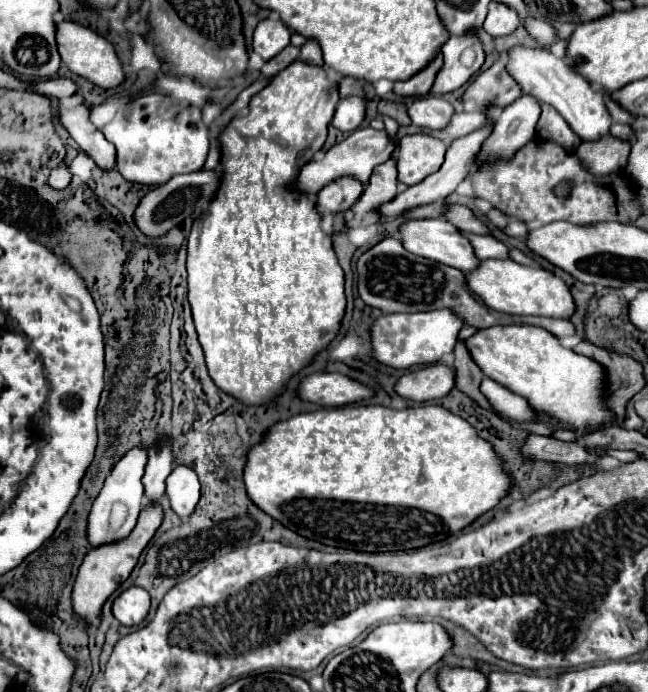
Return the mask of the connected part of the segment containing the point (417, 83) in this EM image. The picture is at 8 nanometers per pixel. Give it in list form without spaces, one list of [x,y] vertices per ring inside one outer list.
[[[439,54],[435,58],[435,62],[431,62],[431,66],[427,66],[427,70],[415,74],[415,78],[409,78],[407,82],[395,82],[393,92],[397,96],[425,96],[425,94],[429,94],[431,84],[435,80],[435,74],[439,72],[439,68],[443,64],[441,60],[443,60],[443,56]]]

